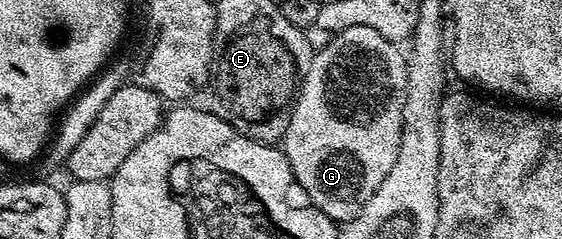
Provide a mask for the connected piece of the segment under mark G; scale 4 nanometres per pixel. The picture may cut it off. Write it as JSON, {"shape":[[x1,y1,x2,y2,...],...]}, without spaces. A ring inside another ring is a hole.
{"shape":[[352,27,344,32,338,33,324,48,317,50,312,56,312,64,300,85,300,93,296,96,296,104,290,117,290,125,286,129,282,140,284,156,292,166,292,178,305,191,307,202,317,207,322,213,326,213,334,221,347,221,352,219,363,209,366,201,382,185,386,173,394,169,394,161,398,161,398,151,402,145,402,111,406,101,406,85,408,84,408,64,405,52,395,42,384,39,381,33,375,32,373,28]]}

